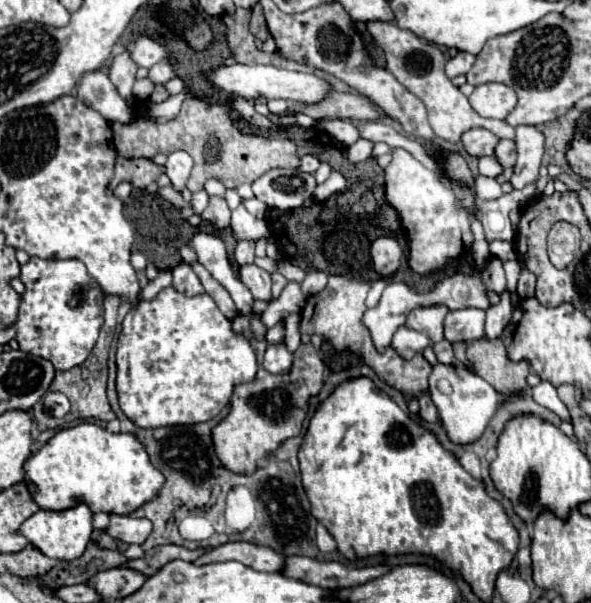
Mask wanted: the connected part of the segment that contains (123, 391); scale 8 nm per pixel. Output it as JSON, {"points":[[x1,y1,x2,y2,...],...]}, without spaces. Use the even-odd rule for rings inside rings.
{"points":[[174,287,162,289,150,301,138,301,122,321,116,351,116,391,120,409,138,427,188,425,216,417,228,403,236,385,250,383,256,377,256,351,244,335,232,331,214,299,208,293,188,297]]}

